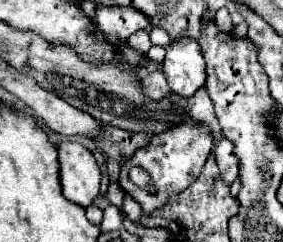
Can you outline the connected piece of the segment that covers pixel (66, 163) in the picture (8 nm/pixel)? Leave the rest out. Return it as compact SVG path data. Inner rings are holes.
M66 141L58 145L58 159L64 197L82 207L92 205L100 193L100 167L92 153L80 143Z

